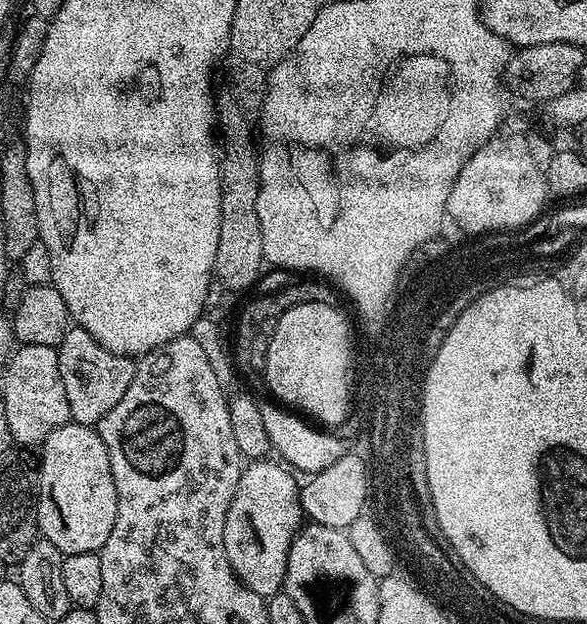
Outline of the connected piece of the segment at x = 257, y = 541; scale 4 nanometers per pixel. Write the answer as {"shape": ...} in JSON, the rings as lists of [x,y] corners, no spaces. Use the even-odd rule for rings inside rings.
{"shape":[[[265,458],[245,463],[238,478],[238,486],[234,490],[234,498],[230,502],[230,510],[226,513],[224,549],[232,572],[251,592],[265,598],[269,598],[283,589],[284,575],[288,565],[288,551],[292,545],[292,539],[300,531],[302,521],[305,519],[304,511],[300,507],[301,485],[296,484],[296,480],[291,474],[293,475],[276,458]]]}

